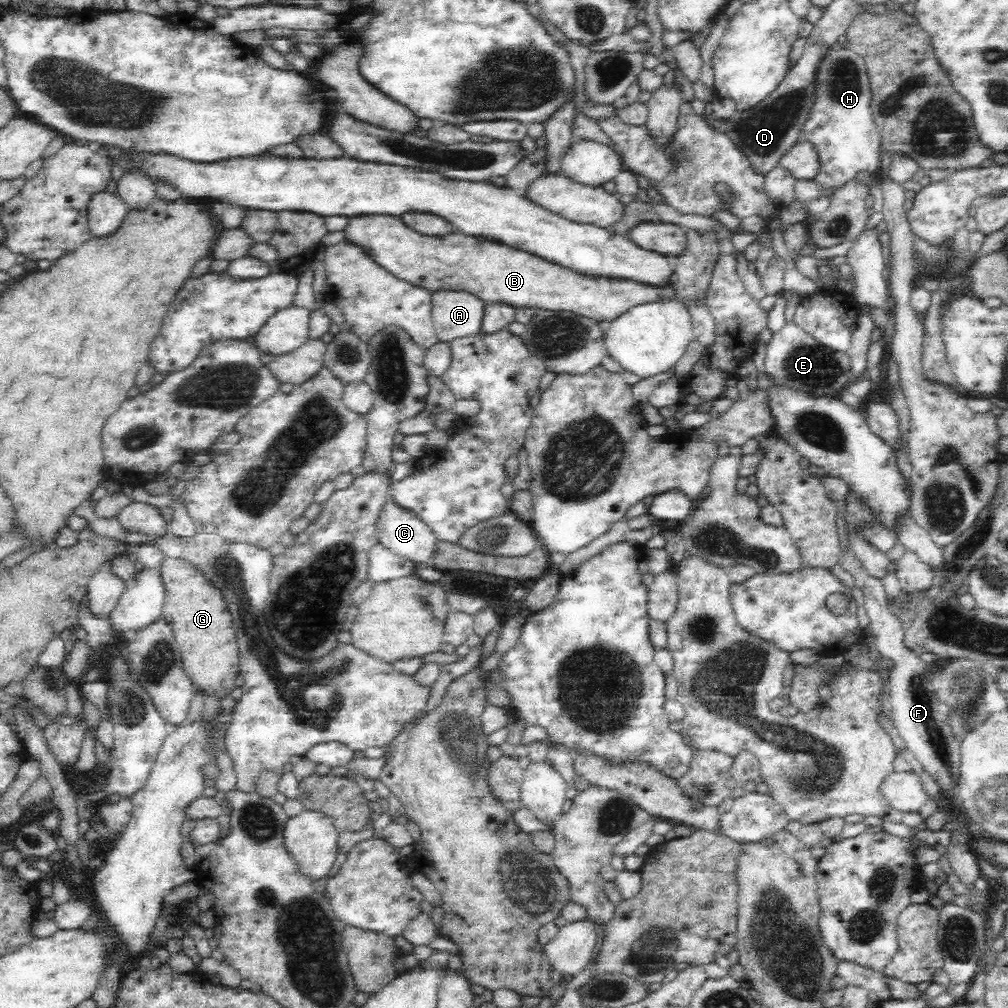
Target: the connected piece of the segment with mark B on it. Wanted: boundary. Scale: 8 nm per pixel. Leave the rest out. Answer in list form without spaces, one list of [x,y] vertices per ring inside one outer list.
[[[367,214],[351,216],[344,227],[346,241],[359,246],[366,254],[386,269],[395,277],[421,286],[431,293],[438,290],[468,291],[474,293],[485,303],[505,302],[514,307],[530,306],[537,309],[563,311],[567,310],[578,315],[593,318],[595,321],[612,321],[624,314],[631,306],[643,302],[667,299],[674,296],[671,286],[664,290],[658,290],[639,282],[619,281],[613,278],[592,277],[578,274],[573,270],[544,261],[543,258],[527,253],[525,250],[502,246],[490,240],[482,240],[483,237],[462,234],[452,231],[443,235],[429,235],[419,233],[402,222],[400,215]]]

